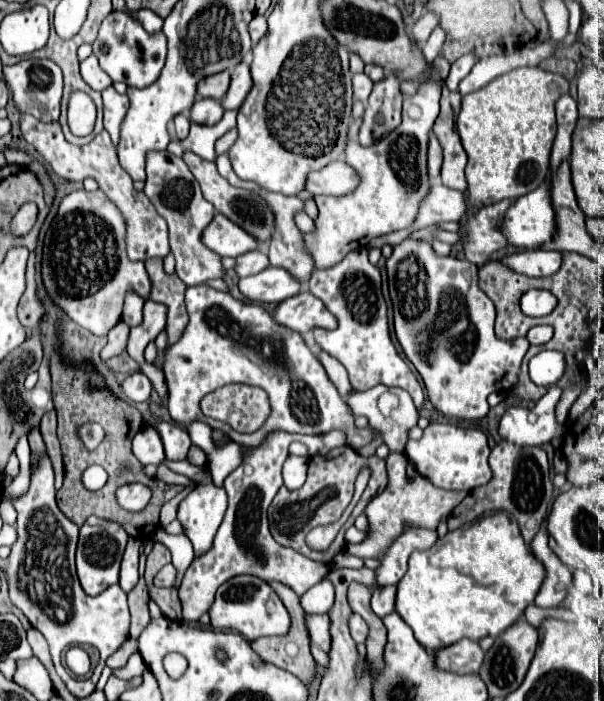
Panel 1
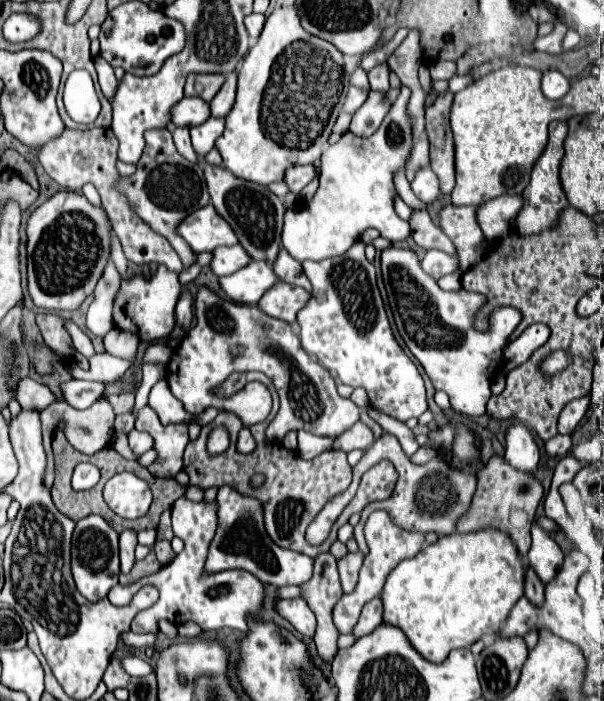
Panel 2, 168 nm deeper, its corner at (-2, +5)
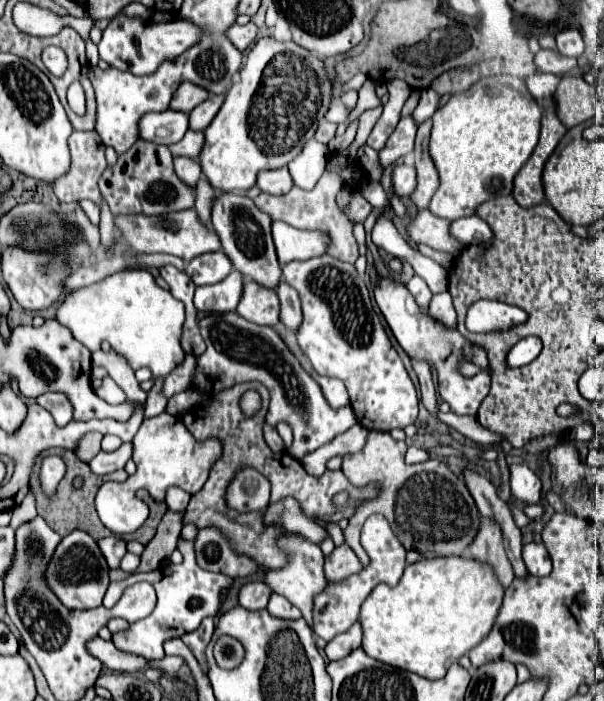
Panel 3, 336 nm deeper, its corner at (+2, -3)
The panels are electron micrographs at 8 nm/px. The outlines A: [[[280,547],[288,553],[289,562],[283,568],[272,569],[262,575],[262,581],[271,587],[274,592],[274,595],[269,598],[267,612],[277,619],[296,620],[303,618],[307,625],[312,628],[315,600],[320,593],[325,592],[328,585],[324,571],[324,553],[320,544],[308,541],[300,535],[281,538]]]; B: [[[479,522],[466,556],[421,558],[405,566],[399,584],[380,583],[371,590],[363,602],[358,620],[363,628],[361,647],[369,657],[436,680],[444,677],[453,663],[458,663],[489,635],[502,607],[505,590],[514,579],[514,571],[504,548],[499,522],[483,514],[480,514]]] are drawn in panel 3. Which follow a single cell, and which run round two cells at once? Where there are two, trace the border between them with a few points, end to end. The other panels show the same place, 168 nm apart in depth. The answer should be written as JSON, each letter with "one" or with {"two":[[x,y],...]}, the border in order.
{"A":{"two":[[274,593],[277,592],[283,595],[300,611],[302,617]]},"B":{"two":[[467,555],[487,562],[494,569],[500,583],[505,588]]}}

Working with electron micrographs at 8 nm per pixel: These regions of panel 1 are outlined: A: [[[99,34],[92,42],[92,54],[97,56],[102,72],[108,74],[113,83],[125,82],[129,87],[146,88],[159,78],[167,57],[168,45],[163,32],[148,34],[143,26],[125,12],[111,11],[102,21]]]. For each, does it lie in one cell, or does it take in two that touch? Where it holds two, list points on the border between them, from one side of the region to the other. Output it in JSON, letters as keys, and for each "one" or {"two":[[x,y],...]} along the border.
{"A":"one"}

